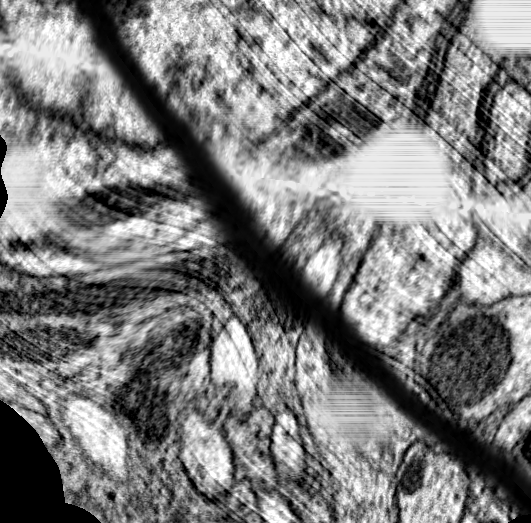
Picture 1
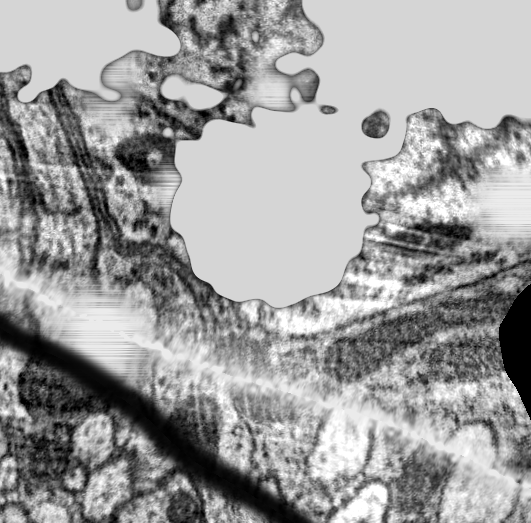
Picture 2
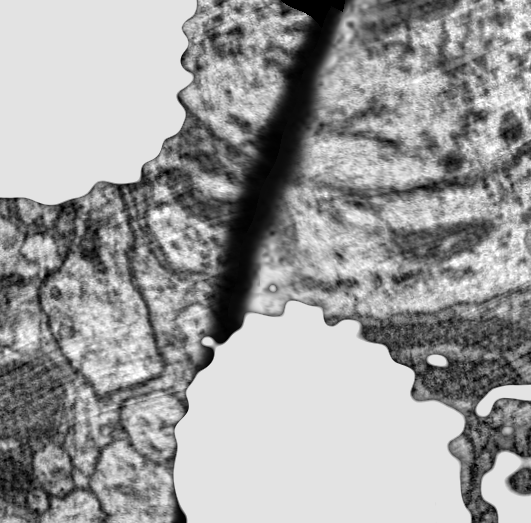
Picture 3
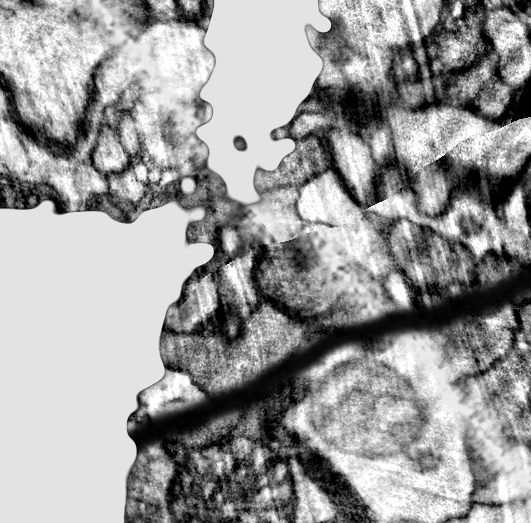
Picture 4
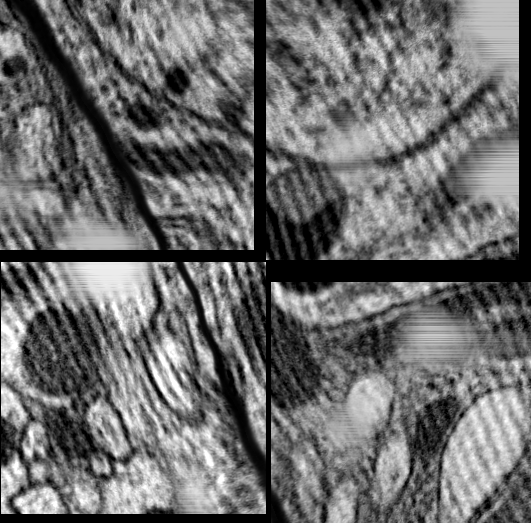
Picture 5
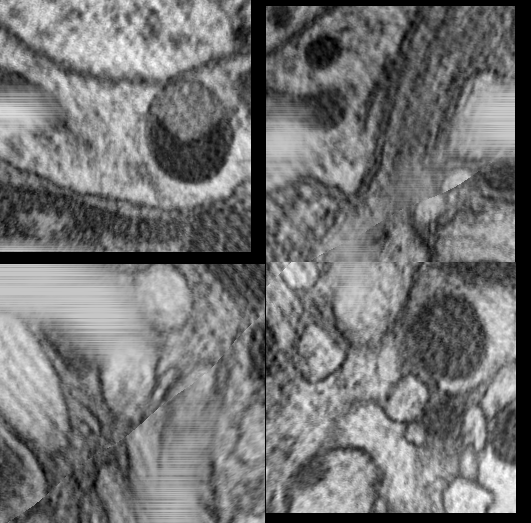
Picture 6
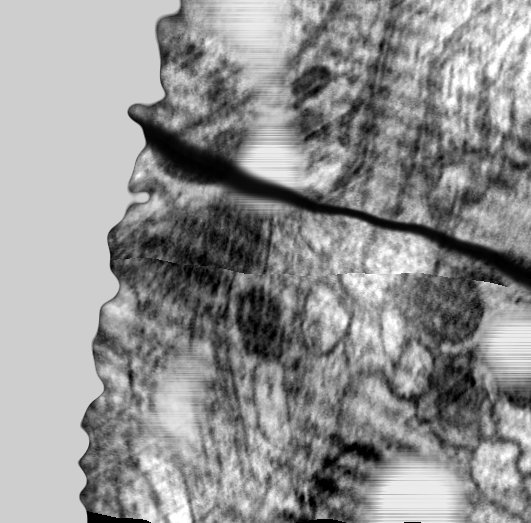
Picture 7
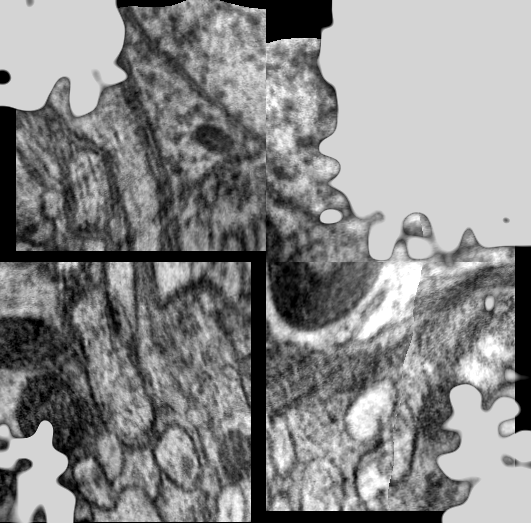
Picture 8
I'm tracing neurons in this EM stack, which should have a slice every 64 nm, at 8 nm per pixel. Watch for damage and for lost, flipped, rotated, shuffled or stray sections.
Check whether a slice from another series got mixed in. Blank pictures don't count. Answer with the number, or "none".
4

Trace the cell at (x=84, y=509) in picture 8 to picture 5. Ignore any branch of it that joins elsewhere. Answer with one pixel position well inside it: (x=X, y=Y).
(x=101, y=464)

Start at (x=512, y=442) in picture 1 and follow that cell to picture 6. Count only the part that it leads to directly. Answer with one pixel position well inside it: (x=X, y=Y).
(x=509, y=384)

